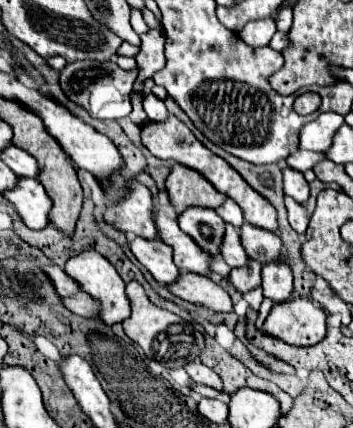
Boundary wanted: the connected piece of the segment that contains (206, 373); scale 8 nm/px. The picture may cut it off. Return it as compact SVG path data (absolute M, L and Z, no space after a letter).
M193 360L191 364L185 366L189 378L197 384L205 384L205 386L211 386L215 390L221 390L223 388L223 380L219 378L219 374L215 374L211 368L207 368L201 360Z

